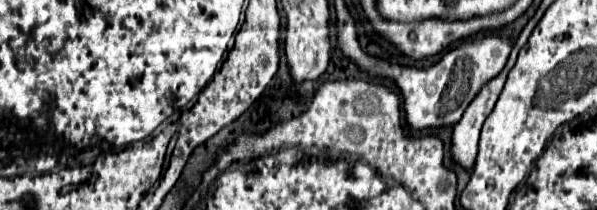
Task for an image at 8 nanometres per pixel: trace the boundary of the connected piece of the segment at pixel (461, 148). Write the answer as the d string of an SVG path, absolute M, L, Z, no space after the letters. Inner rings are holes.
M505 66L503 72L493 78L489 84L483 86L483 90L477 94L477 98L469 104L465 110L463 118L459 124L453 126L453 136L451 136L451 160L465 168L467 172L473 170L477 150L479 150L479 134L485 118L491 114L503 86L507 80L511 66Z

